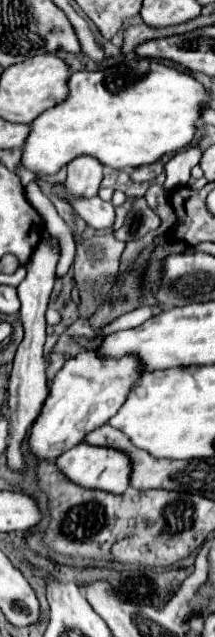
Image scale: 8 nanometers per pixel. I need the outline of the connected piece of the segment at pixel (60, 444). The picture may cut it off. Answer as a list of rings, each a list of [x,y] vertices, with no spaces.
[[[84,351],[64,363],[48,385],[48,397],[34,421],[28,437],[30,453],[38,461],[56,461],[58,455],[82,443],[84,437],[102,427],[124,403],[130,385],[140,377],[136,357],[122,359],[98,359],[94,351]]]

